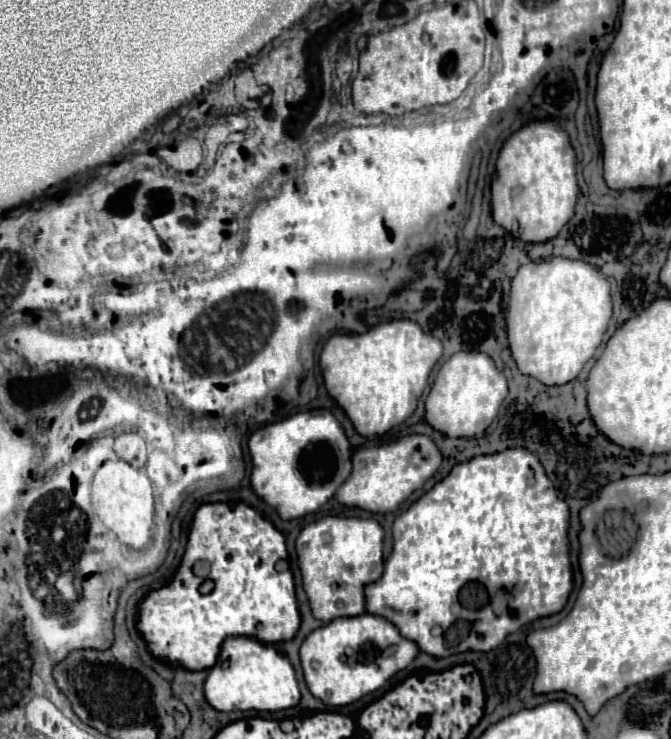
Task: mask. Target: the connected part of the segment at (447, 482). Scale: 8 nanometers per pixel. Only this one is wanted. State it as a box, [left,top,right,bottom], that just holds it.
[365,448,573,658]

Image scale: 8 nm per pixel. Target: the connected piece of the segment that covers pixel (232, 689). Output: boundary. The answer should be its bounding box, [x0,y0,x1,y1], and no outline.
[203,636,301,712]

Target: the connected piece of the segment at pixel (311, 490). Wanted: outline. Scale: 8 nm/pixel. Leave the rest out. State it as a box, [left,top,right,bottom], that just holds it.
[249,410,351,520]

